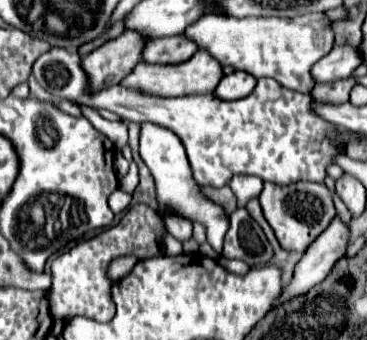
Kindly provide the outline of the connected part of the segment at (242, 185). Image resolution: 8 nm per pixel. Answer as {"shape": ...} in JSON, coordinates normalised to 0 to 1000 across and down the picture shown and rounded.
{"shape":[[[643,515],[643,521],[632,521],[632,532],[621,544],[632,550],[632,562],[649,579],[649,609],[665,609],[676,597],[676,585],[703,579],[714,562],[714,532],[687,515]]]}

